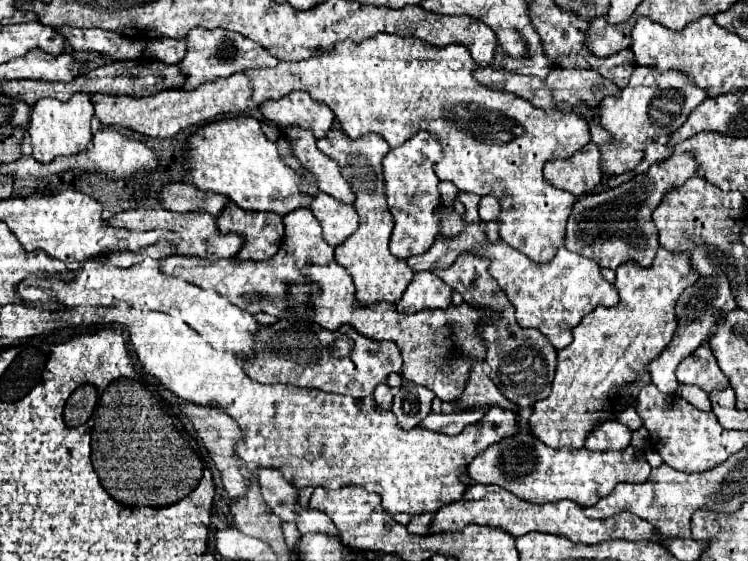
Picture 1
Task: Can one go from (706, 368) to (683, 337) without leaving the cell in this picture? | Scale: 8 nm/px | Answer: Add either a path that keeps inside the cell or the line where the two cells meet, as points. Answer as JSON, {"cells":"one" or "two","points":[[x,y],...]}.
{"cells":"two","points":[[679,383],[676,378],[676,368],[679,367],[680,362],[684,358],[695,353],[700,344],[707,341]]}

